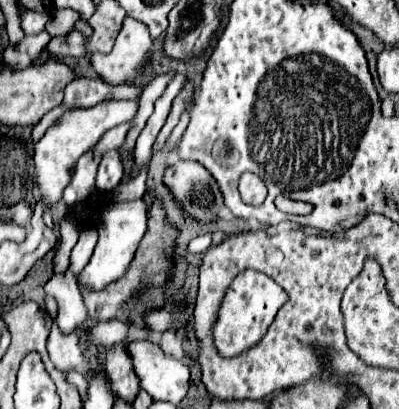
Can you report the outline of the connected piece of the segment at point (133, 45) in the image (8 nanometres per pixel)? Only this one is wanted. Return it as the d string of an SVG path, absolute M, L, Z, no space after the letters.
M126 17L124 23L122 23L122 29L116 37L116 43L114 43L114 49L104 55L104 53L86 53L94 73L106 83L106 85L124 85L126 81L132 81L136 79L138 75L144 73L146 65L152 61L152 39L148 35L148 27L144 27L144 23L132 19L132 17Z

